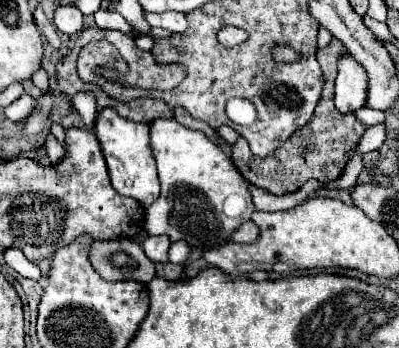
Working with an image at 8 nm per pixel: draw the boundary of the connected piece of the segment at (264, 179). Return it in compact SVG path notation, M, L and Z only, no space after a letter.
M331 41L331 45L323 49L323 59L319 57L321 63L327 63L327 53L331 55L331 93L321 93L315 113L303 129L293 133L279 151L275 151L273 155L265 159L253 155L249 149L249 143L243 137L239 137L237 143L233 145L233 155L231 155L233 165L241 171L241 175L251 185L261 187L273 195L285 195L285 193L297 191L309 179L317 179L319 183L325 183L325 181L335 181L341 175L341 169L347 159L347 151L353 143L361 139L361 135L365 133L365 127L359 121L355 121L355 117L343 117L343 113L335 109L335 103L333 103L333 81L335 81L335 69L337 69L335 65L337 65L337 57L343 55L345 49L341 49L341 43Z

